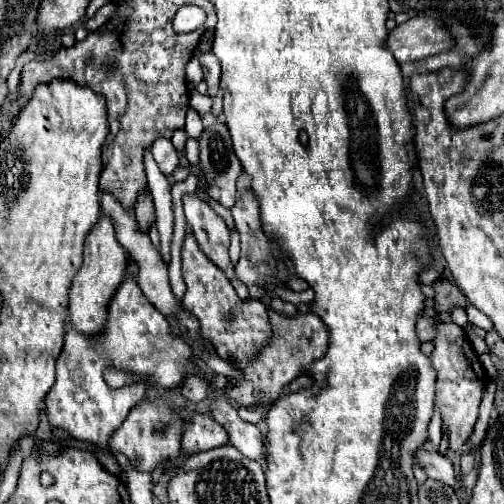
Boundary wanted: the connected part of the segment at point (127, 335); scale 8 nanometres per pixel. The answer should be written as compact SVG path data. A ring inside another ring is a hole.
M126 276L126 280L118 286L118 290L114 292L114 296L108 302L108 316L106 316L104 330L100 334L88 336L88 334L78 332L74 326L70 326L70 330L66 332L64 347L60 354L60 362L58 362L58 372L56 372L56 384L44 396L44 410L46 410L48 422L50 422L50 426L62 428L62 430L70 432L70 436L74 436L78 440L84 440L84 442L90 442L98 450L104 452L106 450L104 444L106 444L108 434L112 434L124 422L124 418L130 412L130 408L138 406L146 398L146 392L152 386L174 388L174 386L182 384L190 364L194 364L192 348L186 344L184 338L172 334L168 320L140 292L140 286L138 286L136 278ZM108 368L126 370L126 372L132 372L132 374L136 374L140 378L144 376L144 378L140 382L134 382L130 386L114 390L114 388L110 388L106 384L104 374L102 374Z

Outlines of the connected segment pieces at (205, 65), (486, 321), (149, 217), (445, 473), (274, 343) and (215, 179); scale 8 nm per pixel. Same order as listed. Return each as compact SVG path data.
M202 54L200 64L204 70L204 80L208 84L208 94L216 96L218 94L218 82L220 82L220 62L216 60L214 54Z
M468 304L468 306L466 306L466 314L468 314L468 320L470 320L470 324L474 324L474 326L478 326L478 328L486 330L486 332L492 328L492 322L490 322L490 318L488 318L486 314L482 314L478 308L474 308L472 304Z
M142 190L140 196L136 198L136 206L134 206L134 214L138 220L138 226L142 230L148 230L148 226L156 220L154 216L154 204L152 204L152 196L150 190Z
M416 450L414 452L414 462L420 464L426 472L428 478L432 480L440 480L440 482L446 482L450 484L452 488L458 488L458 480L454 476L454 468L450 464L450 460L438 452L426 452L426 450Z
M268 310L272 326L274 326L274 338L266 344L266 348L260 352L258 360L244 368L244 378L242 380L234 380L236 386L230 388L228 386L228 394L238 402L238 404L256 404L254 400L254 390L262 390L266 394L266 404L274 402L282 388L288 386L298 374L300 370L308 368L312 362L320 360L326 352L328 352L328 342L330 342L330 332L324 324L324 320L316 314L298 314L298 316L286 316L286 314L278 314L274 310Z
M214 122L200 138L200 168L208 180L210 196L230 208L236 198L236 180L242 174L242 164L234 154L228 126Z

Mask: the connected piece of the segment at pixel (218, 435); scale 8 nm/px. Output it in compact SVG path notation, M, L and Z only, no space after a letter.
M194 414L184 430L184 454L196 454L230 444L228 432L210 416Z

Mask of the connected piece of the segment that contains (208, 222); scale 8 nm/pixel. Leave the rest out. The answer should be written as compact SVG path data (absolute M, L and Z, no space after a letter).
M184 194L182 196L184 214L188 224L192 226L192 232L204 250L206 256L218 264L226 272L228 278L232 278L234 264L228 258L228 226L226 222L210 208L208 202L204 202L198 194Z

